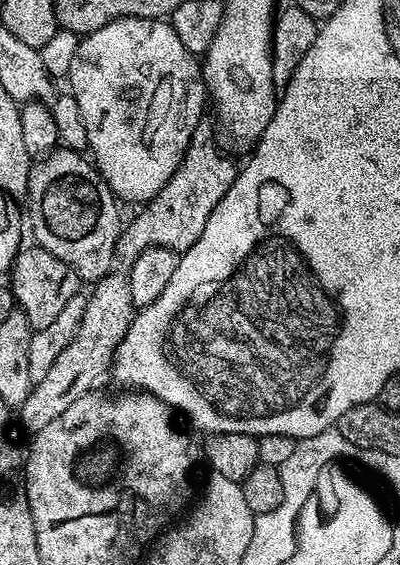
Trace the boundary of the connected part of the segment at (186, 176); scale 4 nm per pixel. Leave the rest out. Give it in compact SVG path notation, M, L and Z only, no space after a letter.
M201 120L195 127L195 135L187 147L187 151L173 178L165 184L163 191L155 195L144 206L145 209L138 217L133 217L124 222L121 234L117 240L118 271L110 271L103 280L92 286L93 293L88 294L89 302L87 311L83 311L83 323L71 341L55 359L51 371L47 376L39 379L30 389L27 399L19 406L21 425L35 435L47 423L59 419L75 399L94 392L98 388L101 376L108 374L113 366L113 357L117 354L119 343L123 335L127 335L129 324L135 316L135 306L131 299L131 283L128 271L139 255L154 247L164 247L166 250L174 249L177 255L192 247L203 235L207 227L207 219L211 219L211 211L227 195L231 183L237 178L238 166L233 166L233 161L227 154L221 153L217 141L213 138L214 126L208 125L208 120Z

